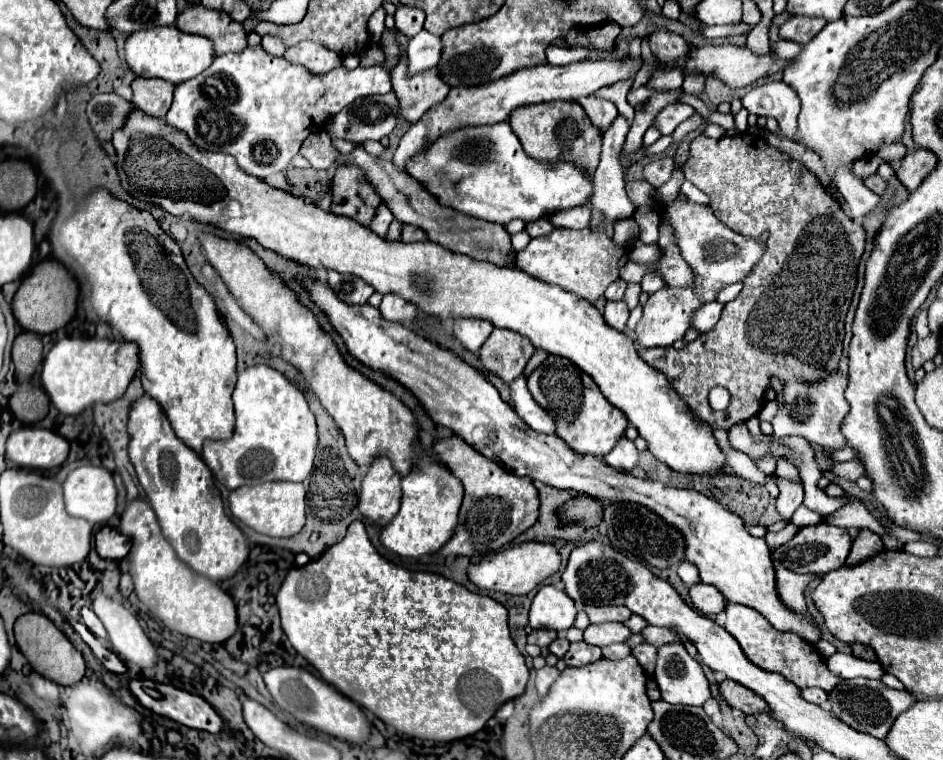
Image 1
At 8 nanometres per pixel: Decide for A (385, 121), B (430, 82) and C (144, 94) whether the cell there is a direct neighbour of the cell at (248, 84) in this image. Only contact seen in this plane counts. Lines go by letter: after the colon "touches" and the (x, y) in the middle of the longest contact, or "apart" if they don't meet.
A: touches (358, 98)
B: touches (391, 82)
C: touches (171, 103)

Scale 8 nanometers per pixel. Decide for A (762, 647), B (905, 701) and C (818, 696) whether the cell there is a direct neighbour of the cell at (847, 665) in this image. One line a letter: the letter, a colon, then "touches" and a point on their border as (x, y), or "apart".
A: touches (831, 671)
B: touches (861, 676)
C: apart

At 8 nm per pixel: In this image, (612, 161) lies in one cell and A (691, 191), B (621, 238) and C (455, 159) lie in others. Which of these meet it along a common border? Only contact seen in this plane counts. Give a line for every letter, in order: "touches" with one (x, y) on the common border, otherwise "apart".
A: apart
B: touches (621, 218)
C: touches (593, 189)

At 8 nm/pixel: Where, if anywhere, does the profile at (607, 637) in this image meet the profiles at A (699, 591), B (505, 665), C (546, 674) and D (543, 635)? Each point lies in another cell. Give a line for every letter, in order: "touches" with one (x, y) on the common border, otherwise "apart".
A: apart
B: apart
C: apart
D: apart

